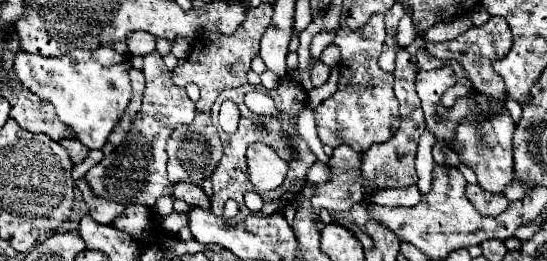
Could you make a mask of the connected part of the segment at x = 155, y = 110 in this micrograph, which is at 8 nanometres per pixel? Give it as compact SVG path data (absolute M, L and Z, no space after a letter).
M153 51L143 57L143 75L147 81L145 93L143 93L143 107L133 123L133 131L127 135L127 141L123 145L123 153L111 153L101 163L91 167L85 175L85 181L89 183L91 191L97 197L117 201L121 205L141 203L147 207L153 207L155 201L163 195L171 195L173 185L167 179L165 165L167 165L167 153L165 143L171 135L171 131L179 123L191 123L195 117L195 103L189 99L187 91L183 87L177 87L171 81L171 71L165 67L163 57Z

